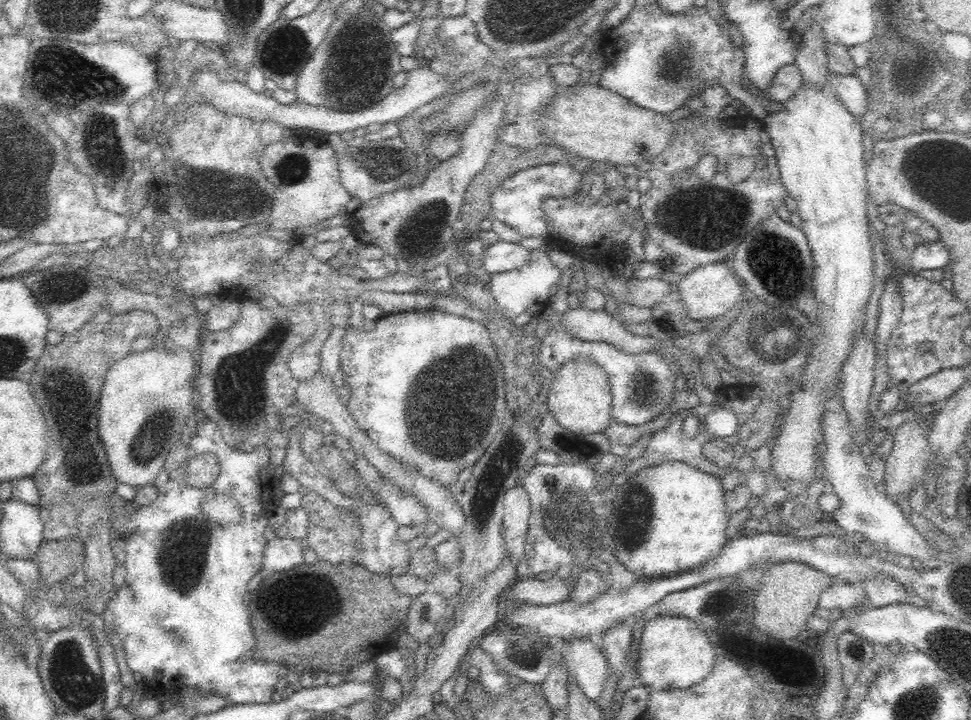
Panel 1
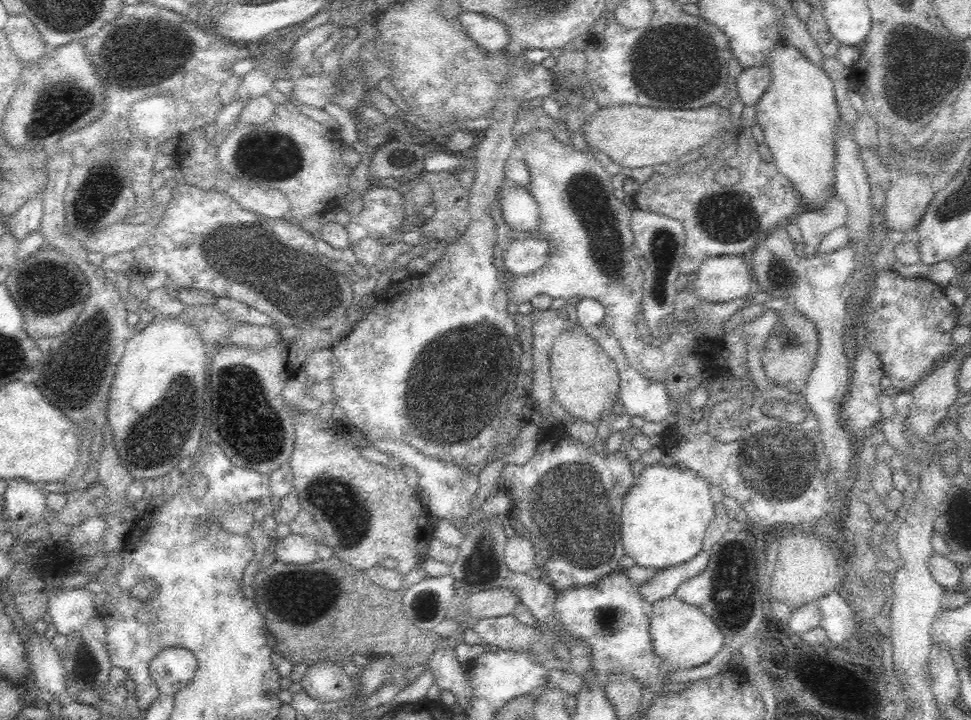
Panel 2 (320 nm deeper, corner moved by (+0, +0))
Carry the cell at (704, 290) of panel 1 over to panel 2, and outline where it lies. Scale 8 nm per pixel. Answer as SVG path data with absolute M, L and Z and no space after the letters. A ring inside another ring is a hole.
M728 254L707 258L697 271L697 276L698 279L692 284L694 284L695 292L701 301L724 303L734 301L736 298L749 300L753 294L751 286L754 276L748 257Z

